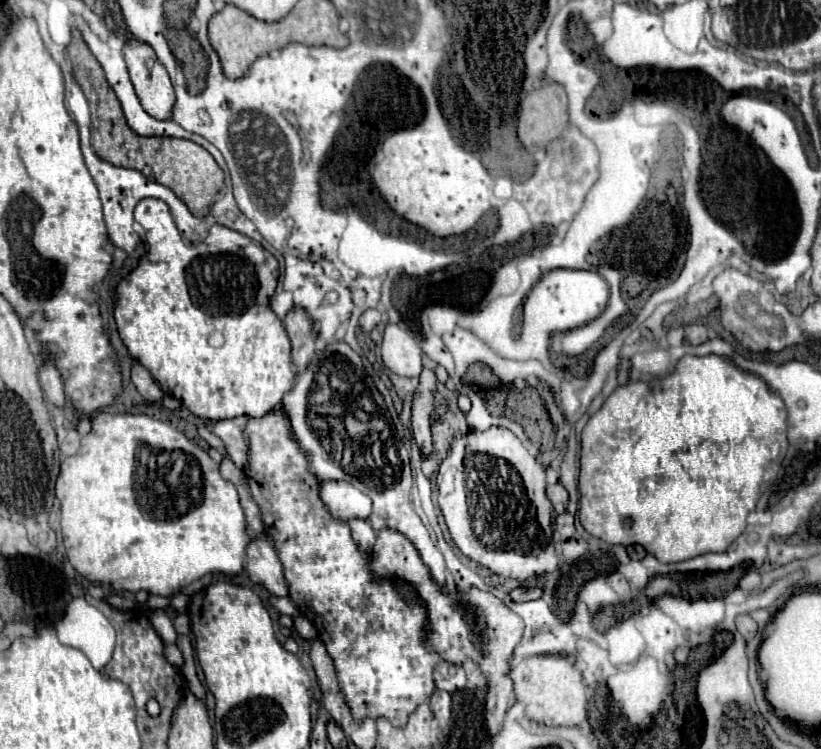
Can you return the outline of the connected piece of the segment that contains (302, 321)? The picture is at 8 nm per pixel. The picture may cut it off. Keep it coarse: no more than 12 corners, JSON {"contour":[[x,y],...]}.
{"contour":[[292,309],[284,327],[292,365],[308,367],[314,333],[306,311]]}

